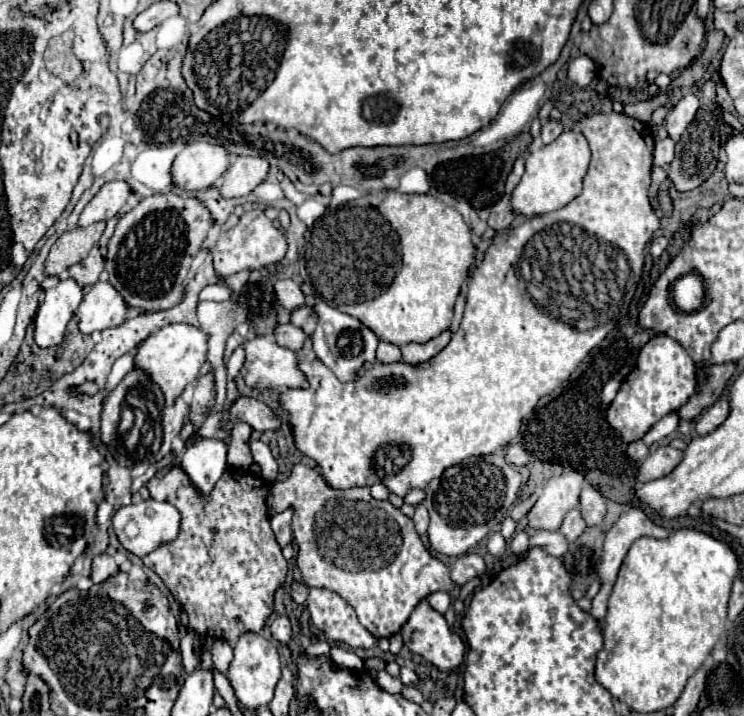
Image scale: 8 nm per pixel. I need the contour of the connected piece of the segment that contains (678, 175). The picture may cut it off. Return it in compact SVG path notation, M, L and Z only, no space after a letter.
M706 81L700 89L700 109L696 113L696 119L692 121L690 129L686 129L682 139L676 143L676 157L666 167L668 179L678 191L692 191L700 187L716 169L720 151L720 137L718 137L720 125L722 125L722 107L716 103L716 84L714 81Z

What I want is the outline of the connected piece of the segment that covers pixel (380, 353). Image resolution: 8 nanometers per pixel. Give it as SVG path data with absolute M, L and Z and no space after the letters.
M380 341L378 349L376 349L376 359L382 363L394 363L394 361L402 359L402 351L400 351L400 347L396 347L392 343Z

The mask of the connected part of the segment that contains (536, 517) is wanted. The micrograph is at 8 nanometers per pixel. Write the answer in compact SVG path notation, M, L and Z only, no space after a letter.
M566 469L562 475L556 475L546 481L542 497L538 497L536 505L528 511L528 527L530 529L560 529L564 515L578 505L578 493L584 485L584 477Z

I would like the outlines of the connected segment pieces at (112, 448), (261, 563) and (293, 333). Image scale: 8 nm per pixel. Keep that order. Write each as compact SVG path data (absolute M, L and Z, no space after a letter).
M132 369L104 401L100 439L122 467L158 463L170 453L170 443L180 433L186 415L188 411L182 397L176 399L176 405L166 407L158 385L154 385L140 369Z
M172 467L164 477L150 479L146 487L152 499L172 503L180 511L182 521L178 537L160 545L142 561L146 567L158 573L158 577L172 591L174 599L184 607L190 627L202 637L226 639L230 645L234 645L234 641L238 641L238 637L246 629L258 633L274 611L274 593L286 581L288 571L288 563L282 555L282 549L274 541L266 511L266 497L270 485L250 471L226 469L214 489L208 495L202 495L196 487L192 487L192 481L182 471L182 467Z
M290 323L278 325L272 335L274 335L274 341L280 347L286 347L286 349L292 349L292 351L298 351L304 345L304 339L306 339L306 333L302 333L302 329L298 329Z

